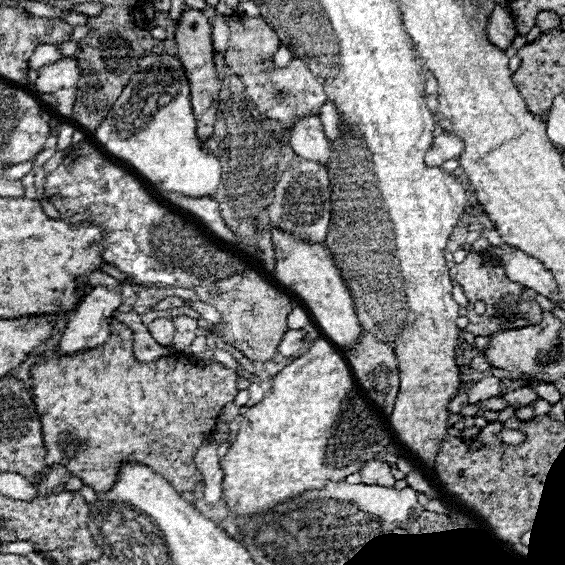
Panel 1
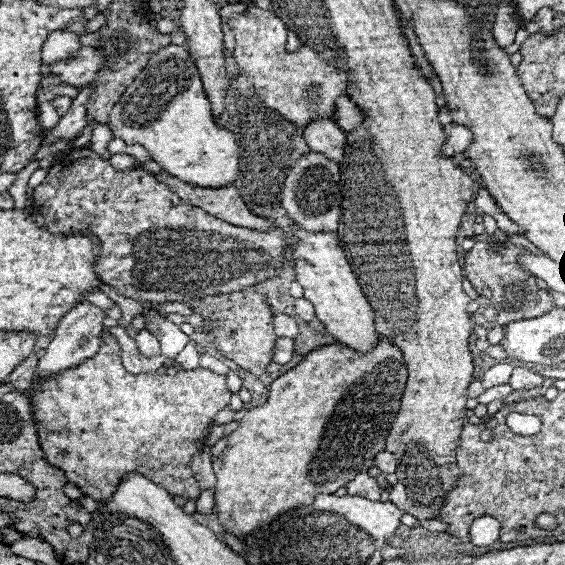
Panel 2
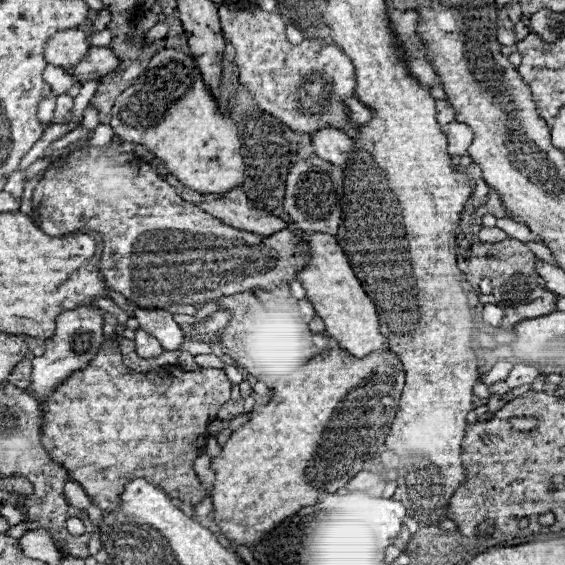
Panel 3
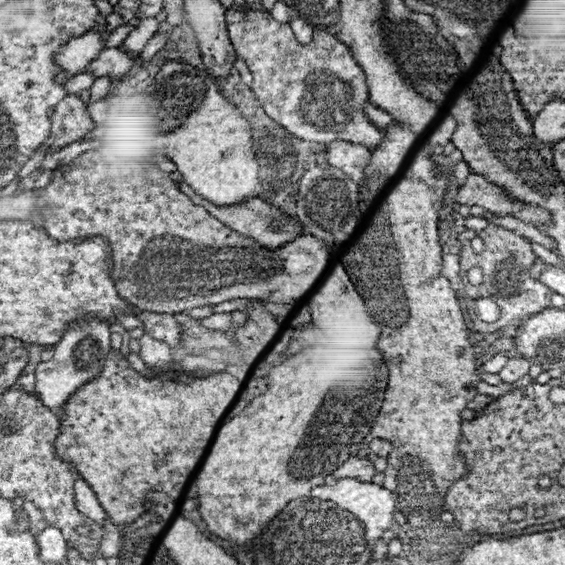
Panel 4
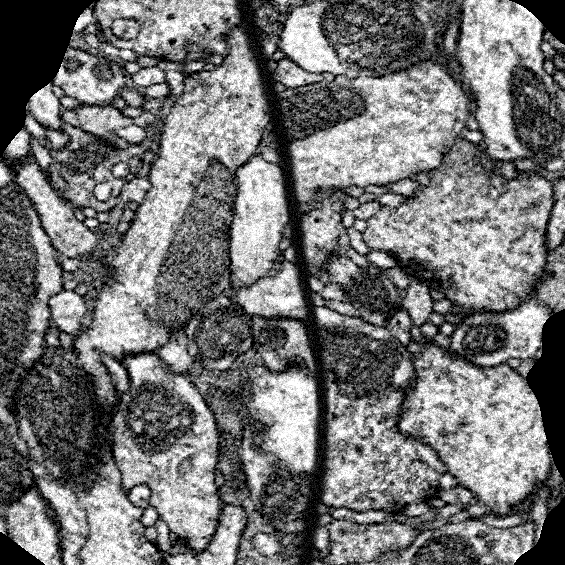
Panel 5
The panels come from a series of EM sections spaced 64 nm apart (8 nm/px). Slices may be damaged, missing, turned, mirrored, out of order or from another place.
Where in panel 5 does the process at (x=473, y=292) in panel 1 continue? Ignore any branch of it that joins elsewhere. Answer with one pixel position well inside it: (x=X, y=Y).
(x=81, y=164)

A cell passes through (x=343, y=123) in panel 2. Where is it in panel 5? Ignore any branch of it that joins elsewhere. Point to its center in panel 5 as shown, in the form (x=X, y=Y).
(x=119, y=373)

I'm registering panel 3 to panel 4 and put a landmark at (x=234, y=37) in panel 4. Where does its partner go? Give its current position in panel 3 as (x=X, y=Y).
(x=224, y=30)

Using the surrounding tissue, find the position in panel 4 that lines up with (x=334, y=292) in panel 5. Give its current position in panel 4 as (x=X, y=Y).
(x=227, y=317)

